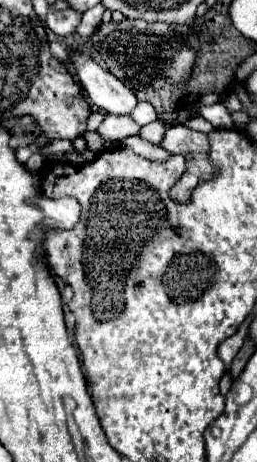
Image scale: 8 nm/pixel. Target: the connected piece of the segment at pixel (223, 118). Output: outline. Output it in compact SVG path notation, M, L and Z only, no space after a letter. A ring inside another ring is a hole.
M214 103L210 107L202 107L200 115L204 119L208 119L216 129L230 129L232 127L230 113L228 113L228 109L222 103Z

